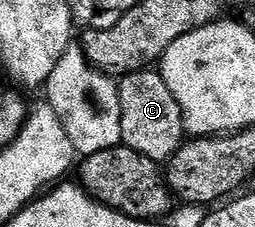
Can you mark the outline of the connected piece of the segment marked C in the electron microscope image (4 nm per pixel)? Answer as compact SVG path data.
M146 68L130 72L118 81L118 88L122 145L157 163L166 163L181 148L187 133L182 108L163 81L160 71Z

